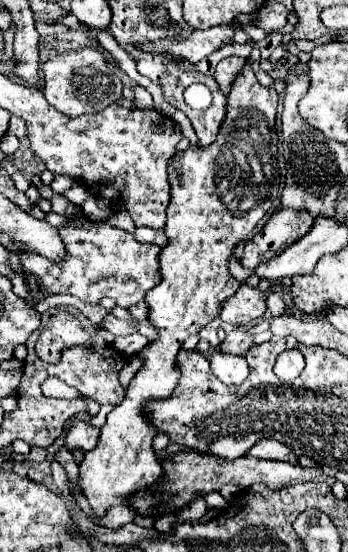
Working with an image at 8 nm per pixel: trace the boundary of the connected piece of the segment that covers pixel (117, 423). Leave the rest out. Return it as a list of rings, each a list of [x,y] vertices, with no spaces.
[[[251,60],[245,62],[241,76],[233,82],[233,88],[227,96],[227,114],[221,122],[221,132],[217,140],[209,144],[209,148],[191,146],[169,160],[169,184],[171,184],[171,204],[167,206],[167,222],[165,222],[165,236],[169,244],[161,248],[159,262],[161,262],[161,282],[151,288],[145,296],[145,304],[149,308],[147,320],[155,326],[159,338],[149,342],[137,356],[143,360],[143,366],[133,376],[131,384],[127,386],[127,396],[121,404],[117,404],[107,422],[101,428],[99,442],[93,450],[89,450],[79,466],[81,478],[79,488],[89,498],[91,508],[97,516],[103,516],[109,506],[127,504],[127,498],[151,486],[161,476],[161,464],[153,452],[153,438],[157,436],[157,428],[145,416],[145,404],[153,400],[165,400],[173,394],[179,382],[179,368],[177,368],[177,352],[181,350],[183,342],[191,334],[199,334],[199,330],[209,324],[217,312],[219,304],[233,296],[241,282],[237,282],[231,272],[227,258],[233,252],[233,246],[241,240],[247,240],[257,228],[259,222],[269,216],[279,200],[279,166],[277,166],[277,130],[275,130],[275,112],[277,112],[277,92],[273,88],[265,88],[257,82],[253,74]]]

